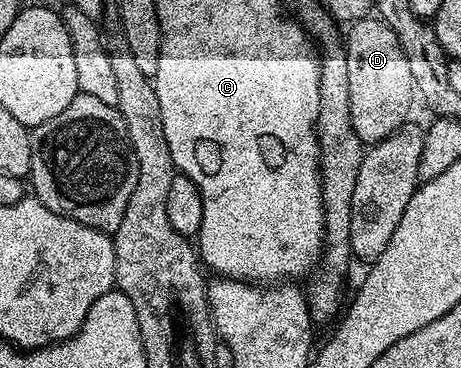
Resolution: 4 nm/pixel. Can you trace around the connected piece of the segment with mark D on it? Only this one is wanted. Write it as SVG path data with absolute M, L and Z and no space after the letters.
M369 16L351 23L346 30L346 41L343 43L346 52L346 81L350 84L350 120L358 140L365 144L375 144L386 140L399 126L409 121L408 113L414 102L414 87L410 76L410 64L398 44L398 36L378 16Z

